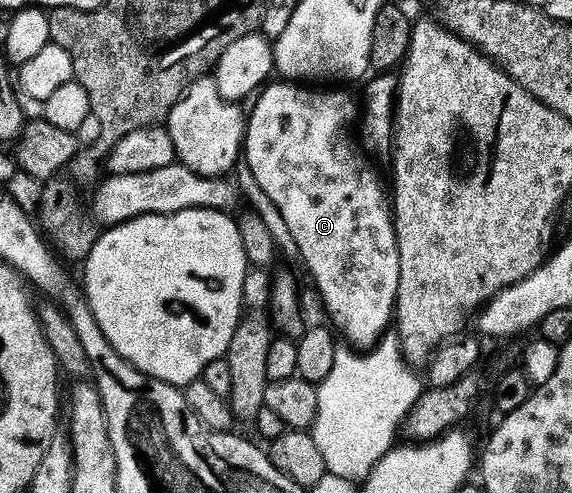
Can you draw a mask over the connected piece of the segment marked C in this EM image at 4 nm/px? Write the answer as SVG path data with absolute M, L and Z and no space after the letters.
M270 81L257 92L253 100L254 108L248 111L246 120L246 138L244 140L244 162L248 169L252 171L252 176L256 179L256 184L268 195L272 204L276 205L284 222L288 225L288 230L292 233L292 238L296 241L299 249L301 262L310 270L310 275L314 278L314 287L318 290L318 295L322 298L322 303L326 306L328 314L334 318L333 326L337 334L349 346L355 349L369 349L387 334L391 326L394 313L394 304L398 301L398 282L400 281L400 257L398 256L398 242L394 232L394 221L392 218L392 207L388 202L388 191L382 188L382 183L378 180L378 175L369 167L367 156L354 152L354 147L350 144L350 139L346 134L350 131L350 122L355 122L360 111L360 103L346 91L313 91L313 86L303 85L298 81Z

